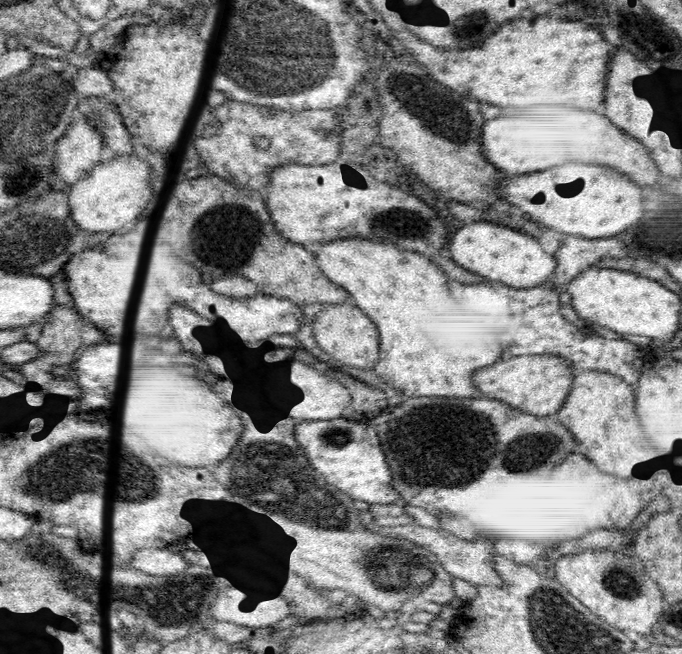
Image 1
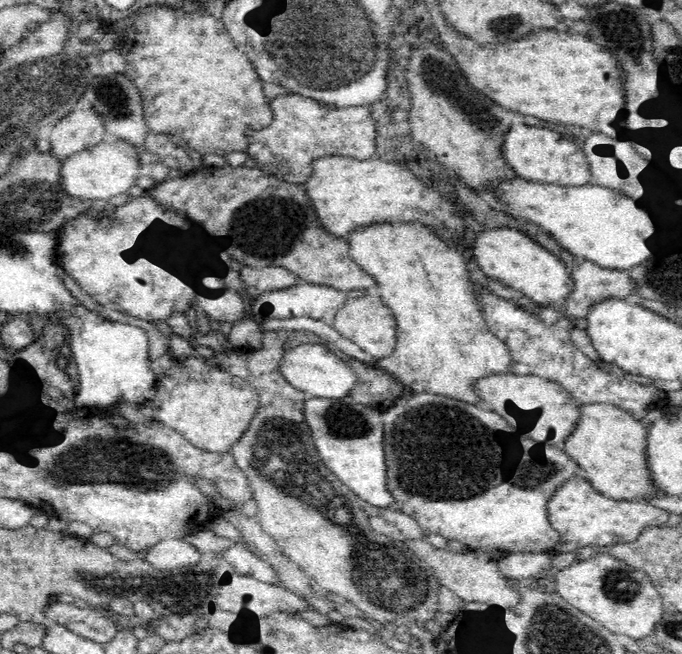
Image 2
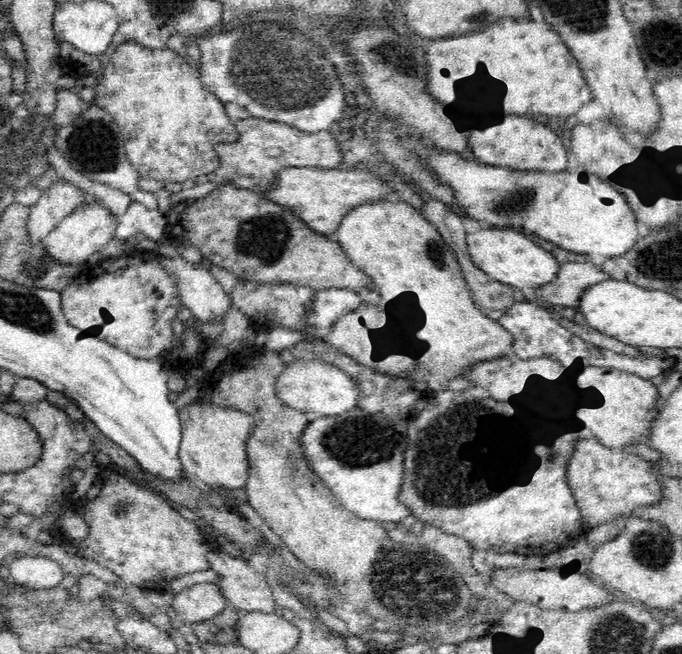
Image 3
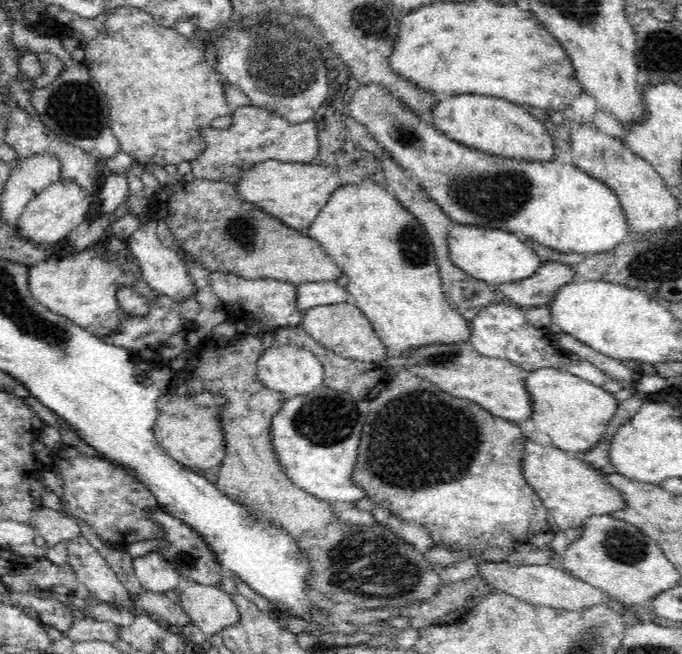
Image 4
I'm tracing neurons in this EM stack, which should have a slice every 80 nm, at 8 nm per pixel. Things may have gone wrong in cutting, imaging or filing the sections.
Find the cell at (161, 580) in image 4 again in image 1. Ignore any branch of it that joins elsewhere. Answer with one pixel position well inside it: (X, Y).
(168, 562)

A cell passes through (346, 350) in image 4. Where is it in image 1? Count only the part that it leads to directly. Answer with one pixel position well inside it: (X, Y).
(348, 334)

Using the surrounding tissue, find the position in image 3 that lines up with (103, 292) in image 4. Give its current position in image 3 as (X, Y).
(131, 310)

